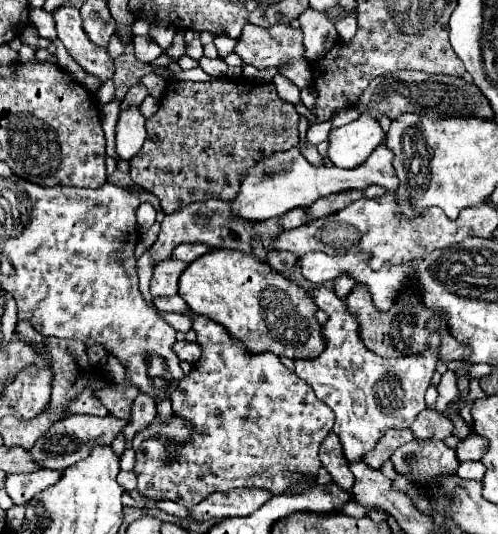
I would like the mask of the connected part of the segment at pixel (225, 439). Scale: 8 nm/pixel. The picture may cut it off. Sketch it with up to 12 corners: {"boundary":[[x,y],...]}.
{"boundary":[[195,315],[171,393],[193,439],[141,443],[139,493],[279,495],[315,477],[333,411],[269,351]]}

